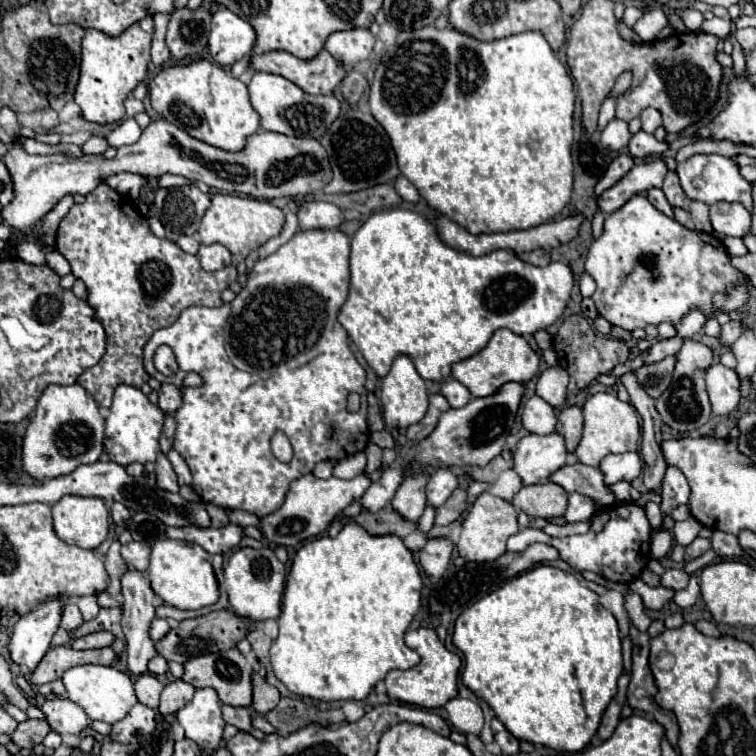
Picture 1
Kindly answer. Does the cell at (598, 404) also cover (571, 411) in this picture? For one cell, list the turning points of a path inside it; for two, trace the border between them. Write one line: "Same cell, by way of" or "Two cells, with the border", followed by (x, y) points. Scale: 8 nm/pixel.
Two cells, with the border (574, 456), (575, 449), (577, 448), (577, 445), (580, 443), (584, 427), (583, 414), (580, 405)

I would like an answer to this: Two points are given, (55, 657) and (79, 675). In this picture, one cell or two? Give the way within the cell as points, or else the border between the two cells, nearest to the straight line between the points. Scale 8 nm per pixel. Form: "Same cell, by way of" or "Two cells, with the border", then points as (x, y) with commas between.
Two cells, with the border (61, 679), (64, 672), (74, 666), (90, 664), (113, 665)

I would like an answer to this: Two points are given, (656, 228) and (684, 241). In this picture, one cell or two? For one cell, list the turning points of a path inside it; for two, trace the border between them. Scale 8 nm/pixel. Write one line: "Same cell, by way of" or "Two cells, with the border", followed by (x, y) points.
Same cell, by way of (656, 227)

